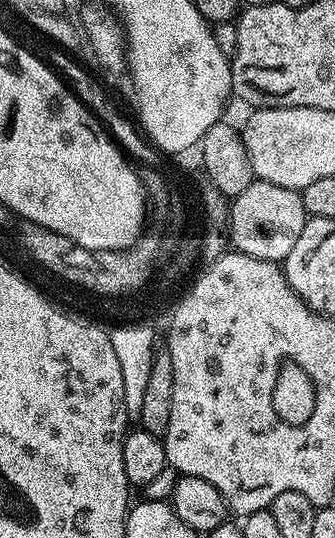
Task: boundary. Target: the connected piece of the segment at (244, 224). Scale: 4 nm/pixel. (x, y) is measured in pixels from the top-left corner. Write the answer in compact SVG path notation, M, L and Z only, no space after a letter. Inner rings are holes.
M256 179L230 202L230 244L253 259L282 263L293 251L308 216L300 190Z

